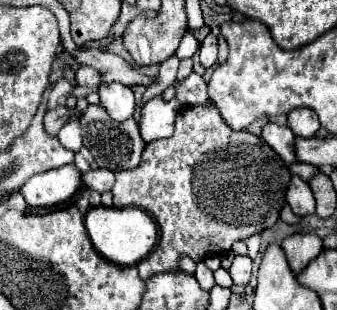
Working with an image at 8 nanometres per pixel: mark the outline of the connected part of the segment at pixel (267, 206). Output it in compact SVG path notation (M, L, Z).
M206 103L206 105L198 105L198 107L186 107L184 111L178 113L176 117L176 131L172 137L168 139L160 139L160 141L154 141L154 143L148 143L144 147L144 153L142 153L142 161L138 167L134 169L124 169L124 171L118 171L118 179L114 183L114 207L118 209L124 209L124 207L138 207L142 211L146 211L148 215L152 215L152 219L156 221L158 225L158 243L156 247L152 249L150 255L146 255L146 259L142 259L140 263L136 263L136 269L140 273L142 279L148 279L152 277L154 273L162 273L162 271L170 271L170 269L176 269L178 267L178 257L180 255L188 255L192 257L194 261L202 261L204 257L208 257L208 253L212 255L222 255L226 251L232 249L232 243L238 241L238 239L248 239L250 235L254 233L260 233L268 227L272 227L278 217L280 217L280 211L284 207L284 195L286 195L286 189L288 189L288 183L290 183L290 169L286 167L286 163L276 155L276 151L272 151L272 147L268 147L258 135L252 135L248 131L232 131L222 119L220 119L220 113L216 111L214 103Z

